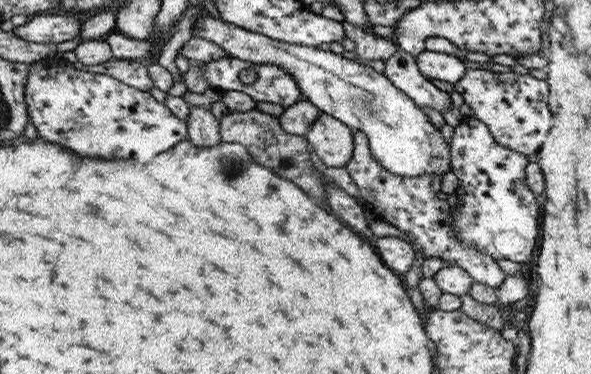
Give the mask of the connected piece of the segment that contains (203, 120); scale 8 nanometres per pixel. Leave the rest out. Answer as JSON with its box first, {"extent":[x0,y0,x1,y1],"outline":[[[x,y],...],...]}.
{"extent":[187,105,222,148],"outline":[[[189,105],[187,139],[197,148],[216,147],[222,141],[219,127],[220,121],[211,114],[210,109],[203,106]]]}

